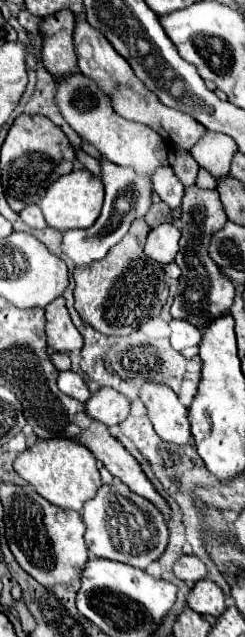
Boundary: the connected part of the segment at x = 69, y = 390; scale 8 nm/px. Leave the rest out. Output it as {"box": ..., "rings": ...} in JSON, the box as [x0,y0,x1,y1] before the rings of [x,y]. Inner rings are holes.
{"box":[58,371,90,403],"rings":[[[62,371],[60,377],[58,377],[58,387],[60,387],[62,393],[78,399],[80,403],[86,403],[90,399],[90,391],[88,391],[86,383],[74,371]]]}

